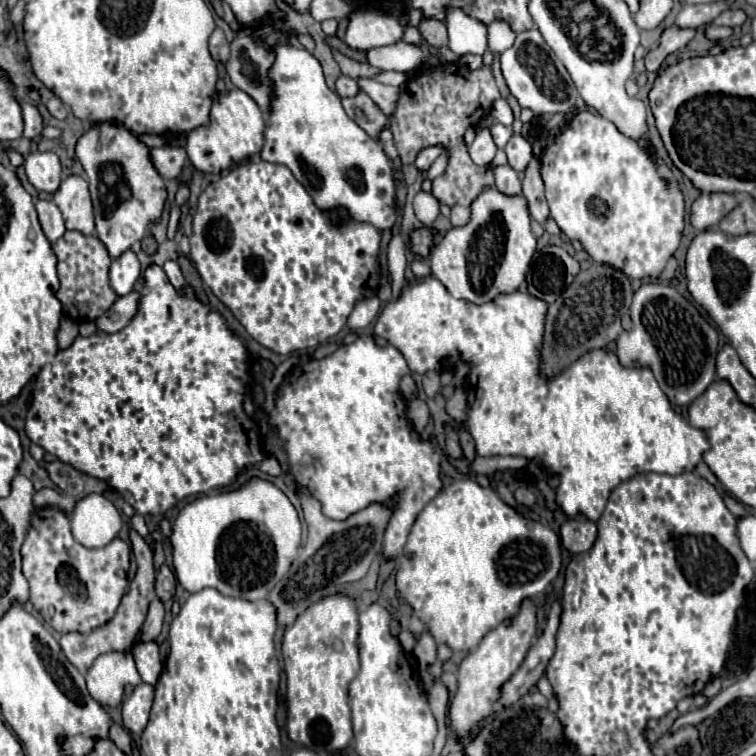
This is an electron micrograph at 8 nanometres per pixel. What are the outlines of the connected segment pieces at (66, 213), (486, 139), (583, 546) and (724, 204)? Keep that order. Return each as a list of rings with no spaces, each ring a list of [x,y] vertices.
[[[73,174],[67,180],[63,180],[59,190],[55,192],[53,200],[65,218],[67,230],[79,230],[83,234],[95,234],[91,196],[87,190],[87,182],[81,176]]]
[[[481,128],[477,130],[477,136],[473,140],[473,144],[469,146],[469,156],[471,160],[477,164],[477,166],[489,166],[491,160],[495,158],[495,152],[497,152],[497,146],[491,138],[491,132],[489,128]]]
[[[567,520],[561,524],[559,536],[563,540],[563,546],[571,554],[579,554],[591,548],[591,542],[595,542],[597,526],[591,520]]]
[[[725,192],[701,194],[691,208],[691,224],[697,230],[707,230],[719,224],[733,208],[737,206],[737,198]]]

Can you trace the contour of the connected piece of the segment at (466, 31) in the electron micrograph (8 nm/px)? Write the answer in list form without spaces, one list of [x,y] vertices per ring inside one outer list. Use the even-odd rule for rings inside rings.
[[[459,8],[447,10],[447,30],[449,30],[449,48],[457,54],[483,54],[487,52],[487,26],[483,22],[467,16]]]

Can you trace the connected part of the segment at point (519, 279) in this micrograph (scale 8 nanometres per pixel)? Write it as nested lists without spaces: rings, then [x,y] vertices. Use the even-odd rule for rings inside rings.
[[[487,188],[471,204],[471,222],[463,228],[449,230],[433,248],[431,270],[455,300],[487,304],[497,294],[511,294],[523,284],[535,246],[537,240],[529,226],[525,198],[511,198],[499,194],[495,188]]]

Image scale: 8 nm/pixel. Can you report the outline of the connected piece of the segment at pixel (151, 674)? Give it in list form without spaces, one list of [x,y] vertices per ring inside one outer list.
[[[137,642],[131,654],[135,658],[135,666],[141,674],[141,680],[147,684],[157,684],[159,674],[163,670],[157,642]]]

